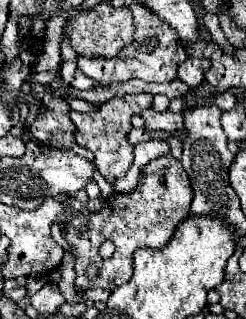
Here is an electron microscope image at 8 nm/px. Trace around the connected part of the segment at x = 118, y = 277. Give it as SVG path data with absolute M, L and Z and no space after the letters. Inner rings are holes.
M168 154L148 162L144 166L144 180L140 180L140 186L136 186L136 190L128 194L114 194L112 198L104 200L102 210L90 214L88 222L86 216L76 214L64 234L76 254L76 288L102 286L108 290L116 290L118 286L128 282L134 270L132 254L138 248L162 248L164 244L168 244L178 224L186 220L190 212L190 202L192 188L188 176L180 162ZM104 240L110 240L116 246L116 252L110 258L102 258L98 254ZM88 266L98 268L98 276L94 280L88 280L86 276Z

